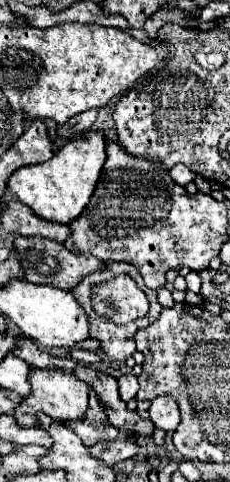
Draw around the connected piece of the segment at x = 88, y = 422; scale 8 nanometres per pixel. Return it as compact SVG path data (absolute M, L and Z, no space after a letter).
M89 386L89 408L87 408L87 414L83 420L67 420L63 422L67 428L71 428L81 440L85 446L93 446L97 442L105 442L105 440L117 440L119 436L119 430L109 424L109 418L105 414L105 408L103 404L99 402L95 390Z

